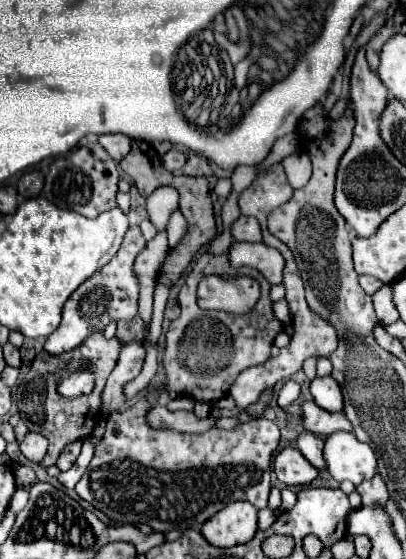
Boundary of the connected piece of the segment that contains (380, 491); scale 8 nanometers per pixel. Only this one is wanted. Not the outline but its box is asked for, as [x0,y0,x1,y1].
[355,475,389,507]

